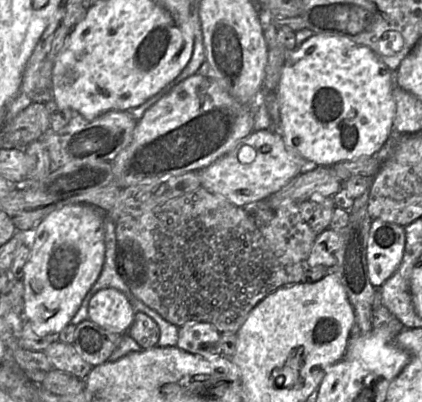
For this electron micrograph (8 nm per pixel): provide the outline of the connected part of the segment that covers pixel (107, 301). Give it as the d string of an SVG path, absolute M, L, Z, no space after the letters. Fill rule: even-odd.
M115 288L99 290L88 304L88 319L115 334L128 332L135 313L129 299Z

